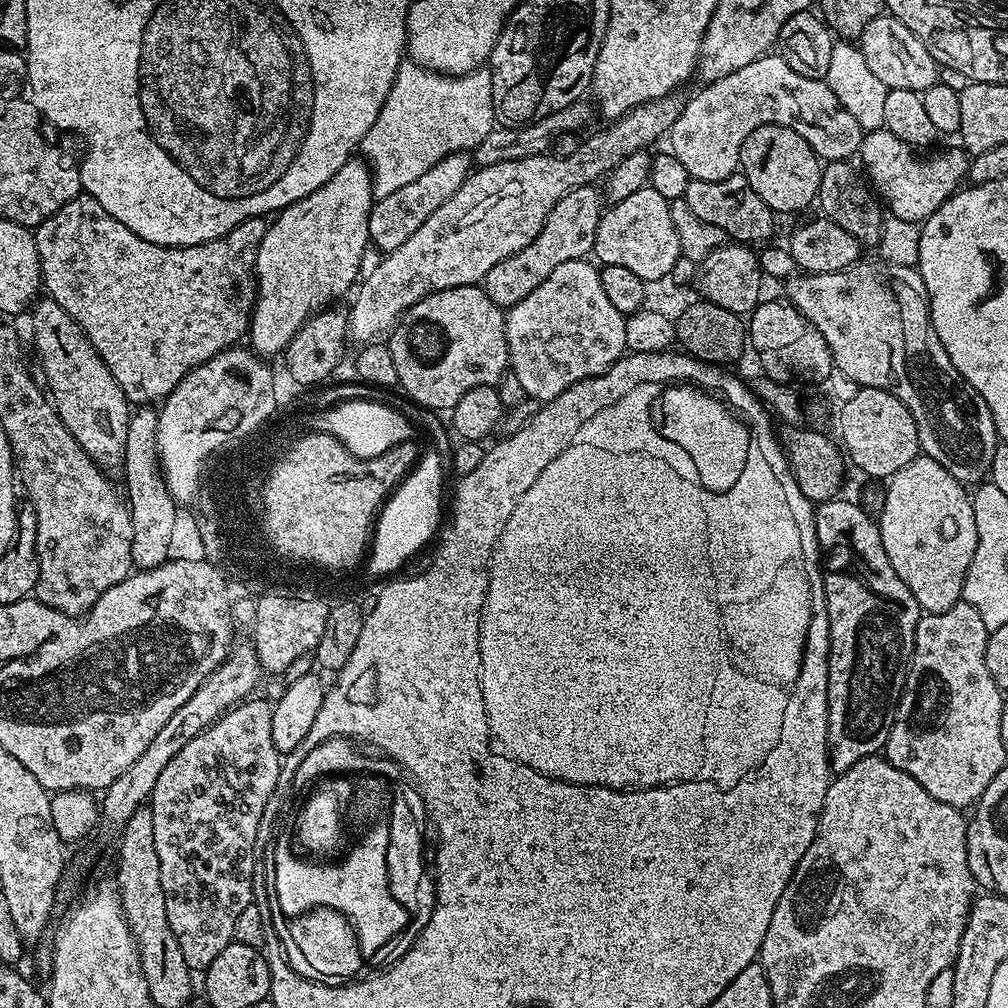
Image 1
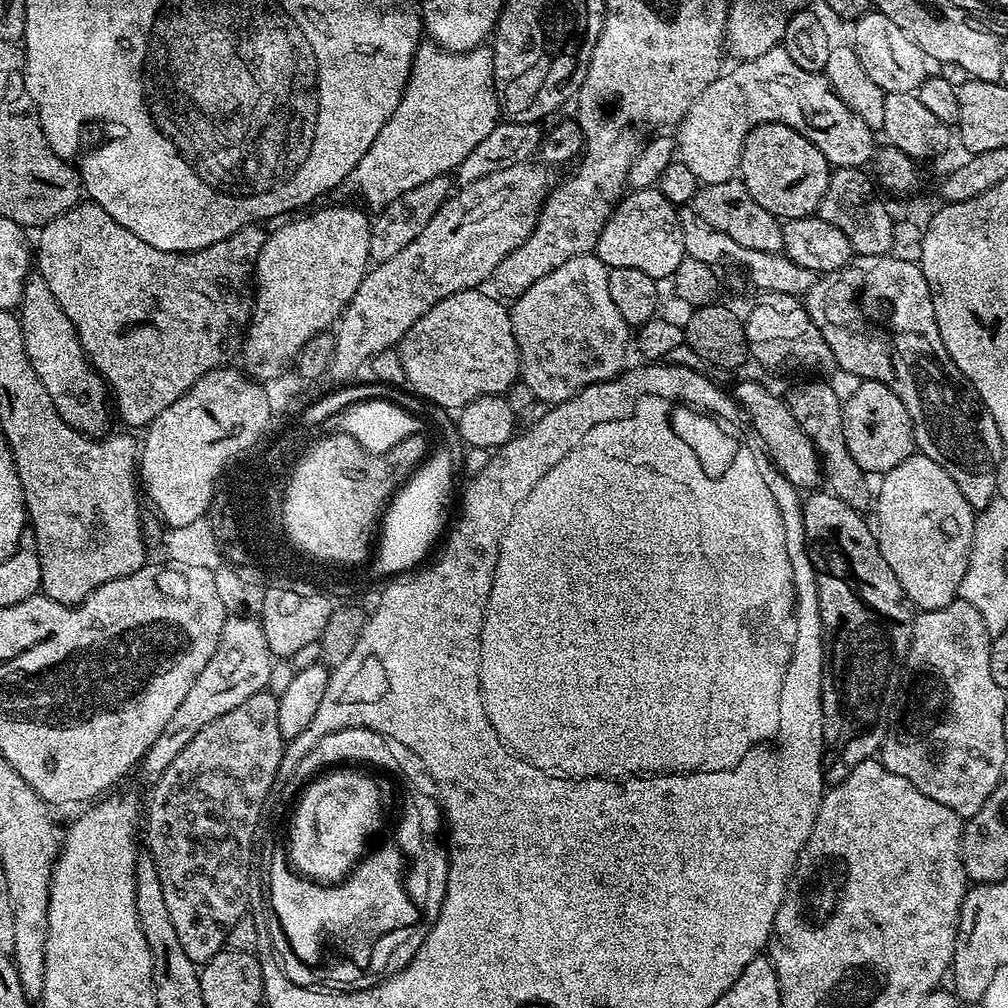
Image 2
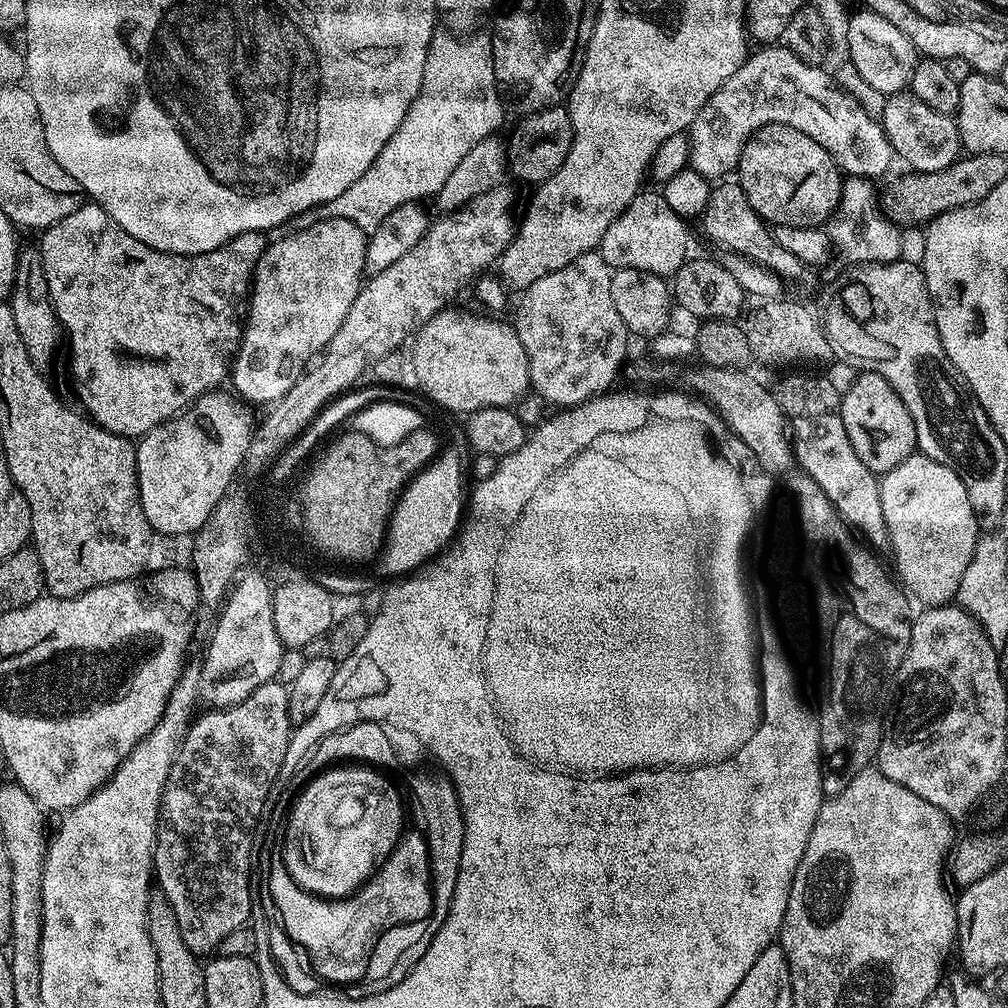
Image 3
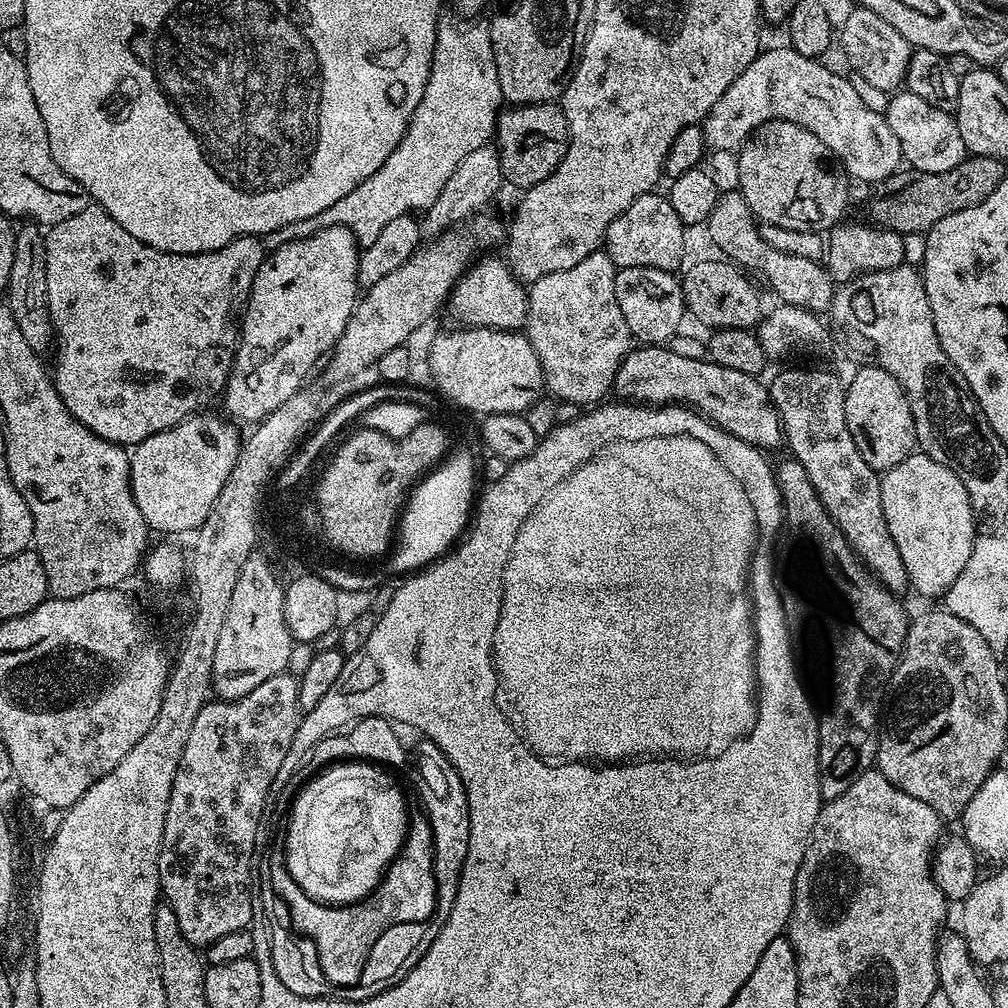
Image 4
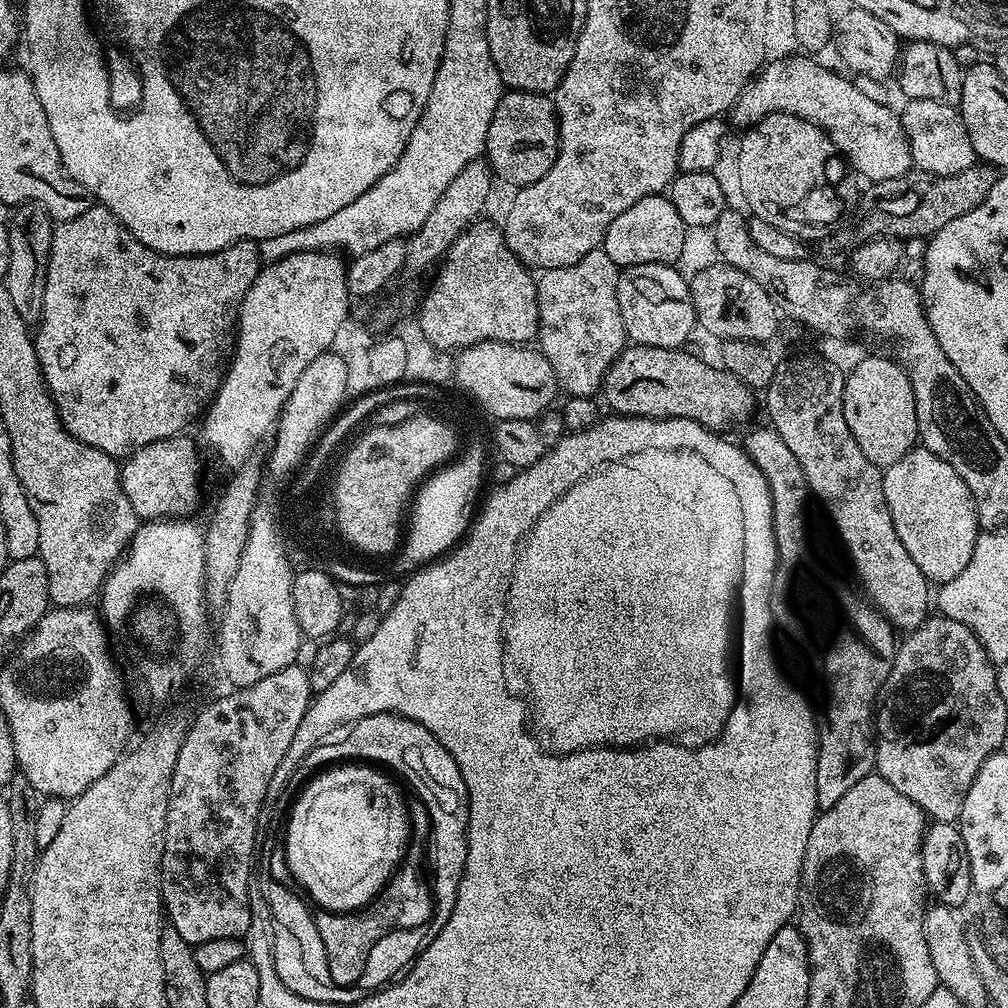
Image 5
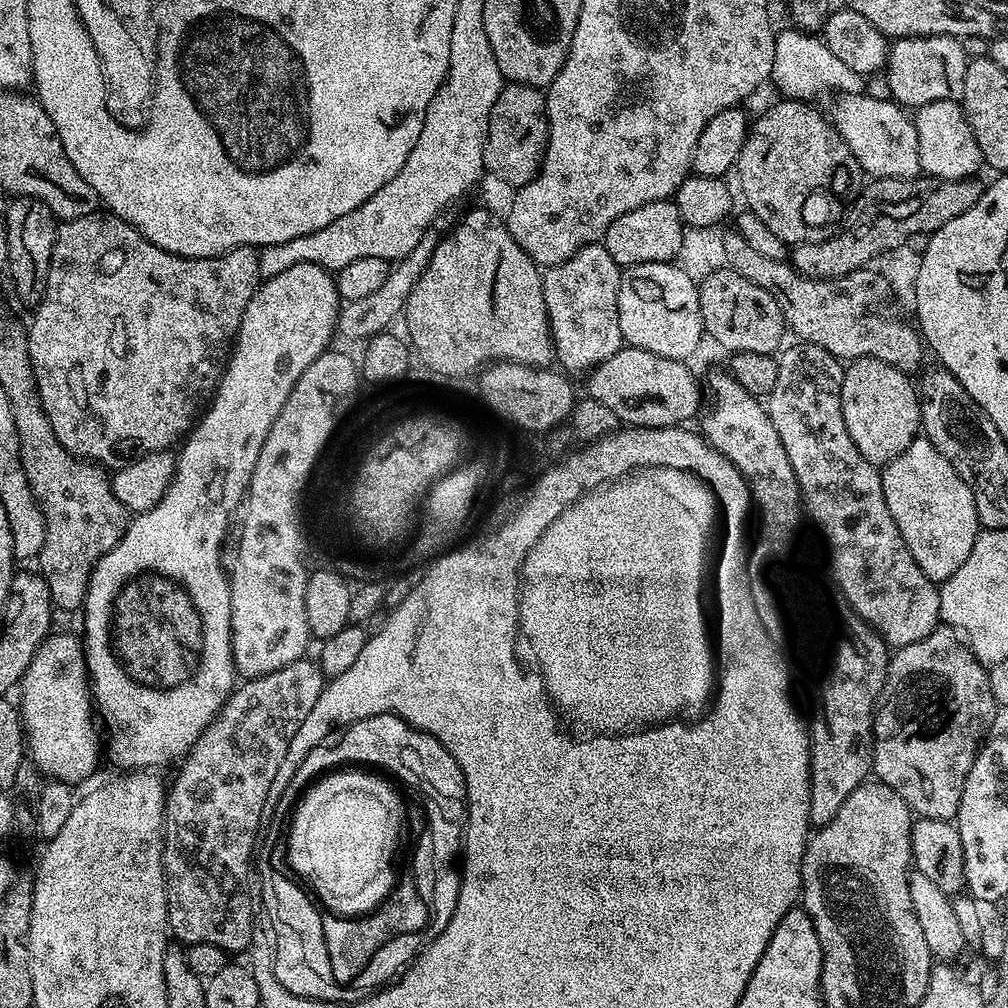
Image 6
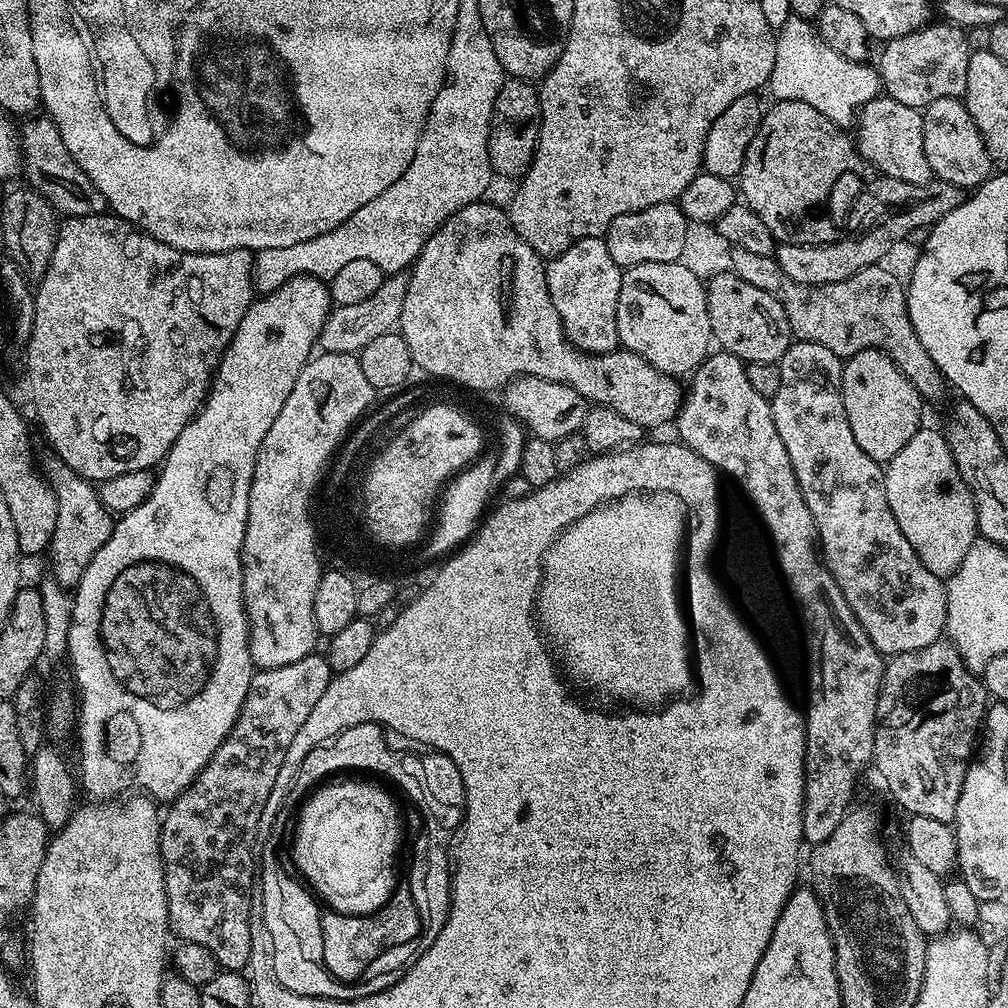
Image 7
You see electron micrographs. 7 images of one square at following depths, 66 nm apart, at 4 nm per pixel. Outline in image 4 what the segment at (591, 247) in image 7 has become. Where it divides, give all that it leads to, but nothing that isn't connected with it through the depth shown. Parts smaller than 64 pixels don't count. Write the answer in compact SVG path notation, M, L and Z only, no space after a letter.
M601 250L582 258L582 262L578 262L578 266L570 266L570 270L558 270L558 274L538 278L527 289L528 311L522 331L542 366L545 389L549 393L552 391L551 395L557 401L596 406L607 397L604 396L607 392L613 391L618 370L634 344L632 331L630 326L626 326L626 318L622 318L622 309L618 307L618 298L614 294L617 271L616 263Z

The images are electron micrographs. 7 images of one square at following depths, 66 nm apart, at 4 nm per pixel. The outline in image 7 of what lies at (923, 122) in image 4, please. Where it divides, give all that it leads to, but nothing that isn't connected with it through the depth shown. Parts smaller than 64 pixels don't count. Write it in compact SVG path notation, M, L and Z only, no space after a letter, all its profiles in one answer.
M938 98L938 102L923 109L922 115L926 162L930 162L933 177L965 190L979 188L988 179L994 165L988 148L984 145L982 134L978 126L974 126L974 118L970 118L963 99Z

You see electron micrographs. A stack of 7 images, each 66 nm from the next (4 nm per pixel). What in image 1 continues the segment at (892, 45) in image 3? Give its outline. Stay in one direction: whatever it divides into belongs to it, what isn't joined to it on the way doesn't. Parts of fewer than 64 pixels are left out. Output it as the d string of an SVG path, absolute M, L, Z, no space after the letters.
M887 14L875 16L862 30L858 38L858 47L862 56L866 60L866 65L870 66L870 71L884 82L888 89L897 88L898 90L914 90L921 93L926 91L930 86L937 84L938 65L936 59L898 22L898 18Z

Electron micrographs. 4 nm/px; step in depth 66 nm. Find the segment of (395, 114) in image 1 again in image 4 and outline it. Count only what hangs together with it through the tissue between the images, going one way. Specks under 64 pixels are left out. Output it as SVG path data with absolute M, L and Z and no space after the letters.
M441 19L422 102L418 102L418 110L414 110L406 134L398 146L394 146L390 158L386 158L386 162L382 162L382 166L378 166L366 182L346 194L346 198L338 198L338 202L322 210L322 214L264 233L265 249L280 248L296 238L306 238L319 228L335 224L346 226L361 245L374 242L374 238L382 234L382 226L394 222L394 218L420 214L430 207L442 186L446 186L450 174L458 170L458 162L493 139L496 117L501 111L498 66L494 62L494 46L490 42L488 24Z

